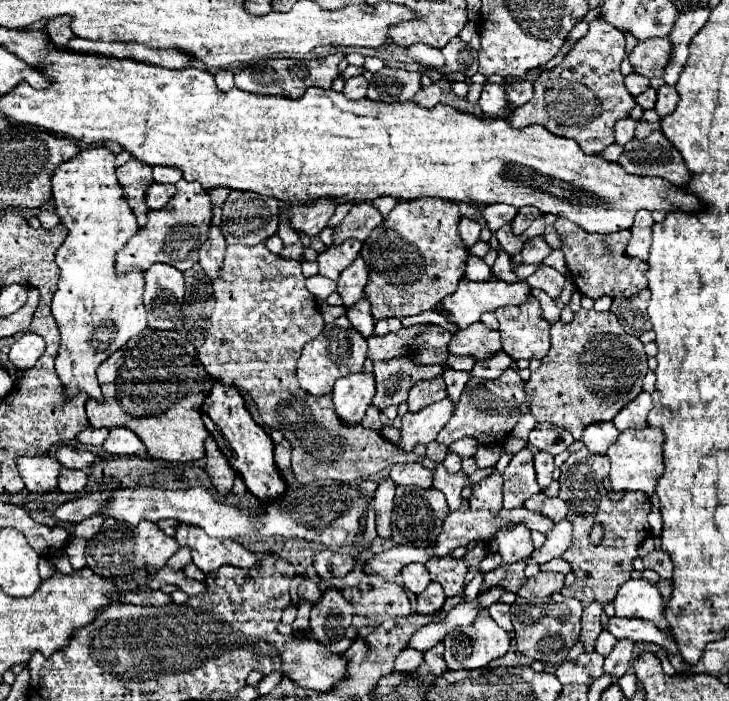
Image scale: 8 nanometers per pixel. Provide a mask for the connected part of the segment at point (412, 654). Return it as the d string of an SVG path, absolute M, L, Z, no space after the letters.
M405 648L395 660L395 670L399 670L399 672L415 672L421 664L423 664L423 652Z

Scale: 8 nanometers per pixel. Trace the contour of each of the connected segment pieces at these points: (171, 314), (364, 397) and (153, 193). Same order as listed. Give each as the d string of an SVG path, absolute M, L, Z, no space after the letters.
M153 264L145 272L145 308L149 328L177 330L183 296L183 272L171 264Z
M351 374L335 382L333 404L339 420L347 426L361 424L371 400L375 396L373 374Z
M151 184L151 188L147 190L147 204L153 210L165 208L167 202L171 200L171 196L175 194L175 186L173 184Z

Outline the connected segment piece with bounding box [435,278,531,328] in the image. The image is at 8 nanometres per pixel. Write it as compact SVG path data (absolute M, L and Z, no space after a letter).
M463 278L463 286L459 286L455 294L445 296L435 310L449 314L457 328L467 328L477 322L483 312L495 312L507 304L523 304L523 300L529 298L529 292L531 288L525 282L471 282Z

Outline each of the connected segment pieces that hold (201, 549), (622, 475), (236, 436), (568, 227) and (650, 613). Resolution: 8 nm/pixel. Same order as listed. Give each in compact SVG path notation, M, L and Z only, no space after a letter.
M179 524L175 532L175 540L179 546L187 546L199 570L205 574L221 568L223 564L231 564L237 568L259 568L259 560L253 552L245 550L235 540L219 540L211 538L203 532L203 528L195 528L189 524Z
M651 426L621 432L617 442L607 450L607 456L611 460L611 472L609 472L611 490L613 492L639 490L645 492L647 496L653 496L655 484L663 474L663 440L665 434L659 428L651 428Z
M215 382L209 398L203 404L203 422L209 430L209 434L215 438L217 446L229 460L229 466L239 474L247 486L247 490L261 502L267 504L267 500L279 500L279 496L285 496L287 484L281 478L279 468L273 462L273 442L269 434L251 418L249 410L245 408L245 402L235 386L223 386L221 382Z
M557 218L555 228L563 240L561 250L565 254L571 280L581 294L597 300L601 296L609 296L609 298L615 298L619 294L633 296L643 288L647 288L647 278L645 278L647 264L627 256L625 252L627 242L631 238L629 230L613 232L613 234L589 234L567 218Z
M627 580L619 588L613 606L615 606L615 616L651 620L659 628L669 632L669 624L663 616L663 598L657 586L647 580Z

